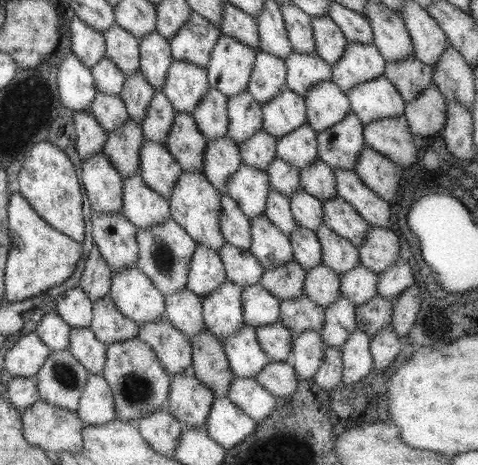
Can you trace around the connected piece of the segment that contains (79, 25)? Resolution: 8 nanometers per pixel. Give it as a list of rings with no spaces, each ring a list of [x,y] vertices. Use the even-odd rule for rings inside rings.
[[[78,15],[70,22],[71,50],[86,67],[92,67],[106,55],[105,36],[90,28]]]

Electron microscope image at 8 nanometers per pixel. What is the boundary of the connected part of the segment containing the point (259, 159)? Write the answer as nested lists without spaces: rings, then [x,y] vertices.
[[[264,129],[256,132],[244,143],[240,143],[239,150],[242,162],[268,172],[268,165],[276,157],[277,142],[278,139]]]

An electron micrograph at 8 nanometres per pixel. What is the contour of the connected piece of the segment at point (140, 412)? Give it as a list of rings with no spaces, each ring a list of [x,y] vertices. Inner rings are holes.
[[[139,337],[107,346],[107,360],[102,375],[113,393],[116,418],[138,428],[138,418],[166,408],[172,376],[164,371],[158,356]]]

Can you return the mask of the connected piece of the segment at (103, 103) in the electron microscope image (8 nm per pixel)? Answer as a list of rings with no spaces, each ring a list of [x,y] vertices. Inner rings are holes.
[[[98,90],[94,101],[92,101],[90,111],[98,119],[98,123],[105,129],[107,134],[121,128],[124,121],[129,117],[121,95],[109,95]]]

